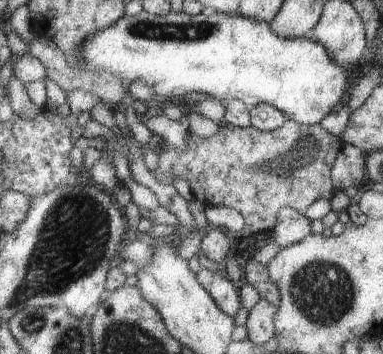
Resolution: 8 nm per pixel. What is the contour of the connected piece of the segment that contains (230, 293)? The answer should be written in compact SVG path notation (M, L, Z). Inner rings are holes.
M202 268L197 273L197 277L208 293L211 293L212 297L215 298L220 309L223 309L224 313L230 317L235 318L238 311L242 309L242 303L240 303L240 293L236 291L232 280L222 271L211 271L206 268Z

